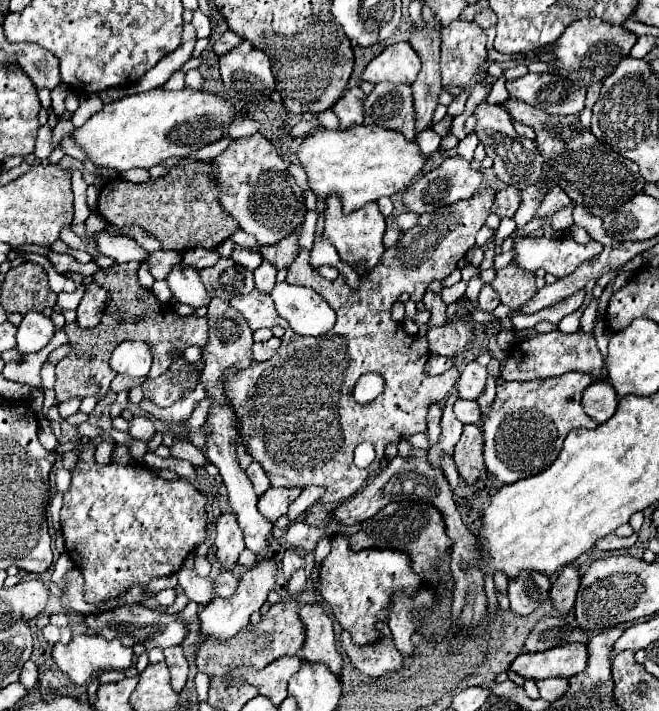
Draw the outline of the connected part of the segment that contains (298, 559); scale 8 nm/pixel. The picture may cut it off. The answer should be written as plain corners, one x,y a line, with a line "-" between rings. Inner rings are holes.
287,548
285,554
283,554
283,572
285,572
285,578
289,580
291,574
297,568
303,568
303,566
305,566
305,556
299,554
297,548

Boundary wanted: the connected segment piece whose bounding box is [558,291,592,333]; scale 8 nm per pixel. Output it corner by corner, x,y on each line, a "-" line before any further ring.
592,291
588,292
585,297
585,301
583,305
575,312
567,315
561,320
558,324
558,329
563,331
564,333
574,333
578,331
578,327
580,328
580,319
586,307
589,305
592,299

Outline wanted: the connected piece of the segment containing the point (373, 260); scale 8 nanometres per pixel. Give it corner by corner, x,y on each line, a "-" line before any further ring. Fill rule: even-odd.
329,198
325,208
325,230
323,234
331,240
331,244
337,248
343,262
357,266
359,262
365,262
365,276
379,264
385,248
383,248
383,232
385,232
385,218
379,212
377,204
363,206
361,210
355,210
353,214
343,214
341,202
337,198

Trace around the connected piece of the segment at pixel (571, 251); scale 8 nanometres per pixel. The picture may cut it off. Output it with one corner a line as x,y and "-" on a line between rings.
517,238
514,260
523,269
535,273
539,268
563,278
573,274
585,260
591,260
603,250
603,244
577,244
573,238

